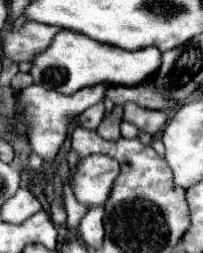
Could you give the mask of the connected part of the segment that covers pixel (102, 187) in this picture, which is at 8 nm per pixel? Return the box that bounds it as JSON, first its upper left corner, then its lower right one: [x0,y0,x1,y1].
[72,154,120,206]

